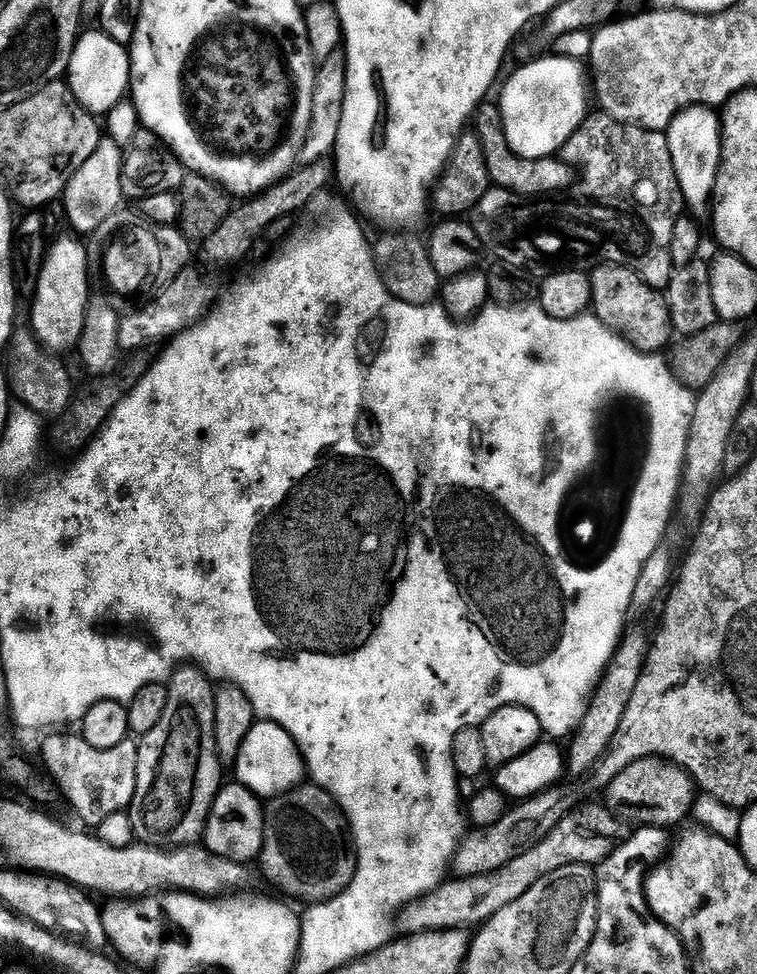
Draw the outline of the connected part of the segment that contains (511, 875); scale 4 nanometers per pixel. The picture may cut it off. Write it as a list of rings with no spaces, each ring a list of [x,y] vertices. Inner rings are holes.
[[[562,822],[548,835],[545,840],[538,842],[526,854],[518,854],[514,862],[481,876],[459,876],[447,879],[436,885],[425,896],[411,900],[395,913],[395,935],[400,938],[422,936],[428,932],[450,932],[453,930],[472,930],[483,926],[498,910],[506,910],[512,902],[518,902],[526,890],[541,882],[542,878],[555,871],[562,870],[569,864],[585,864],[599,866],[610,851],[610,843],[604,836],[569,822]],[[476,924],[476,925],[475,925]]]

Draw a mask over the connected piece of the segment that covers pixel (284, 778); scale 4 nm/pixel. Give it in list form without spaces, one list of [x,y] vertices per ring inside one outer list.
[[[260,720],[253,724],[241,744],[234,767],[236,767],[235,779],[245,788],[249,788],[255,796],[261,798],[280,796],[283,792],[284,795],[291,793],[292,789],[297,787],[306,776],[304,757],[300,754],[300,747],[294,742],[294,738],[290,738],[285,728],[270,720]]]

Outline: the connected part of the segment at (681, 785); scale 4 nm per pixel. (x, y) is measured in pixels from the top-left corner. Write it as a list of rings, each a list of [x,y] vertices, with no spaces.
[[[654,756],[644,760],[630,762],[626,770],[614,778],[606,789],[608,802],[606,808],[613,817],[621,816],[629,820],[632,826],[651,826],[671,829],[671,824],[678,824],[689,819],[693,805],[698,799],[698,789],[691,776],[676,764],[670,764]]]

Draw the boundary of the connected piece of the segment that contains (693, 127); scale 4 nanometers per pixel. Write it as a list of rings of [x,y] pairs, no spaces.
[[[703,105],[686,109],[666,130],[670,161],[685,203],[711,201],[720,169],[721,138],[719,115]]]

